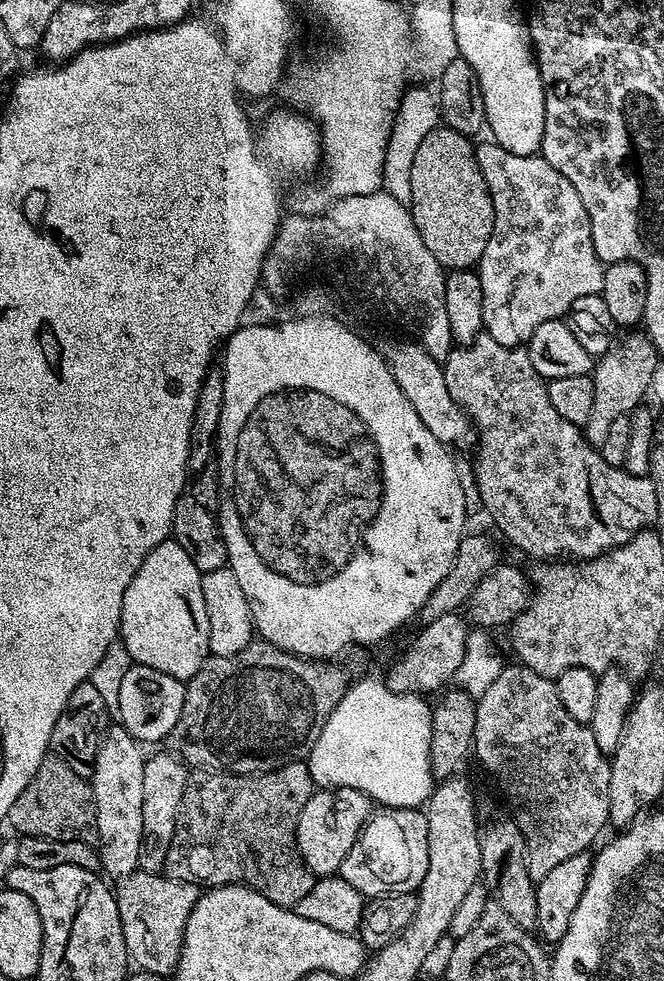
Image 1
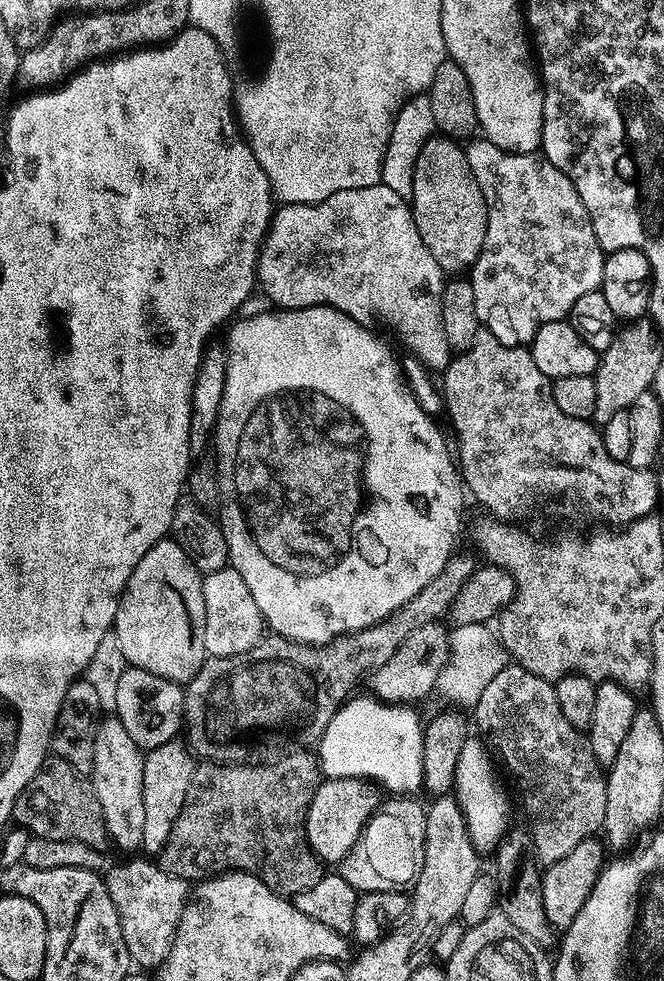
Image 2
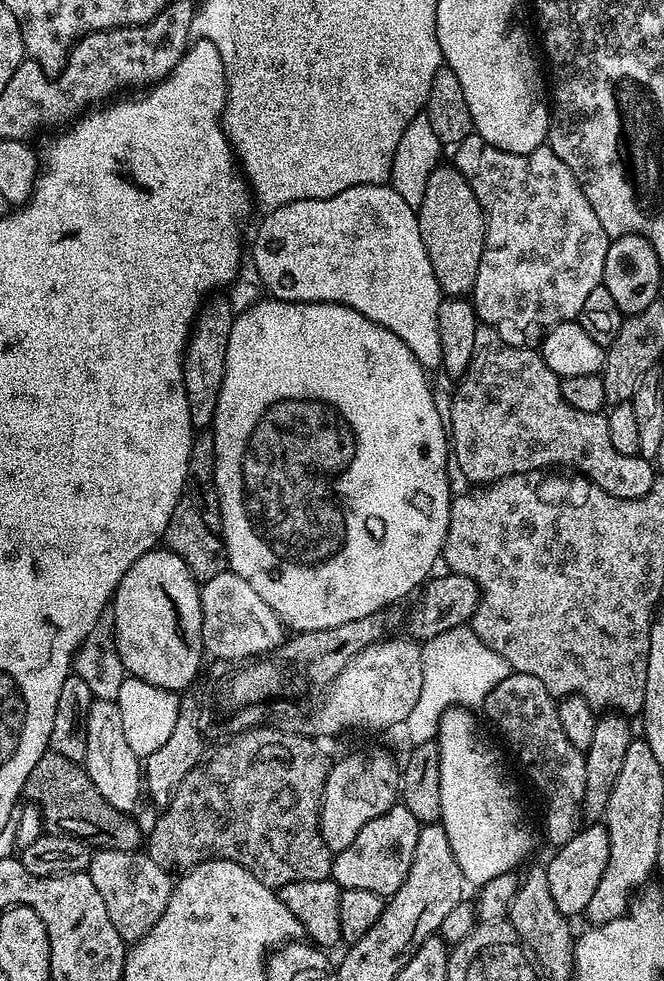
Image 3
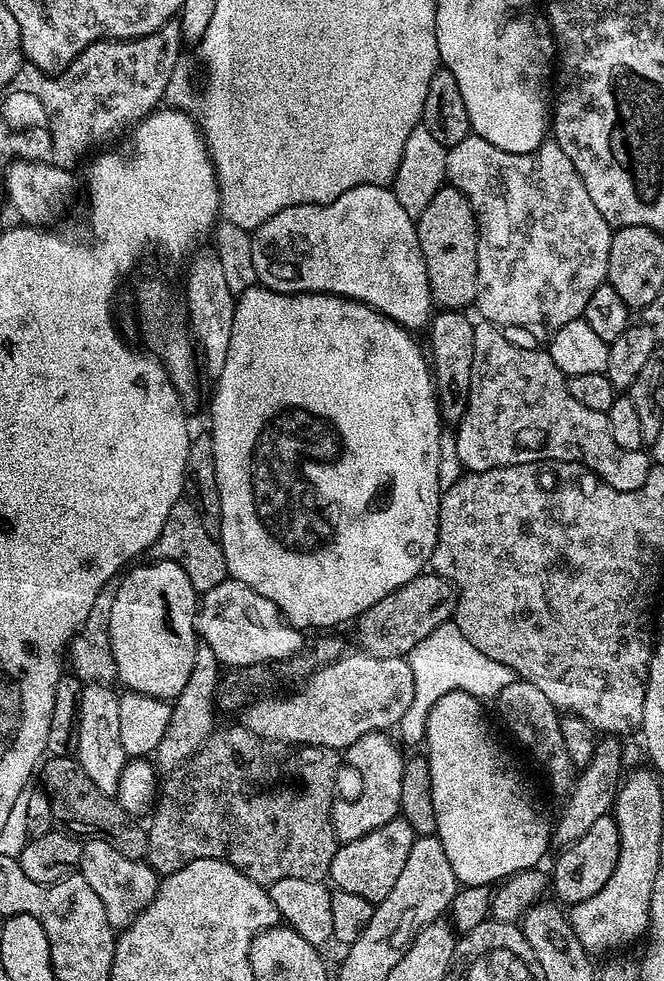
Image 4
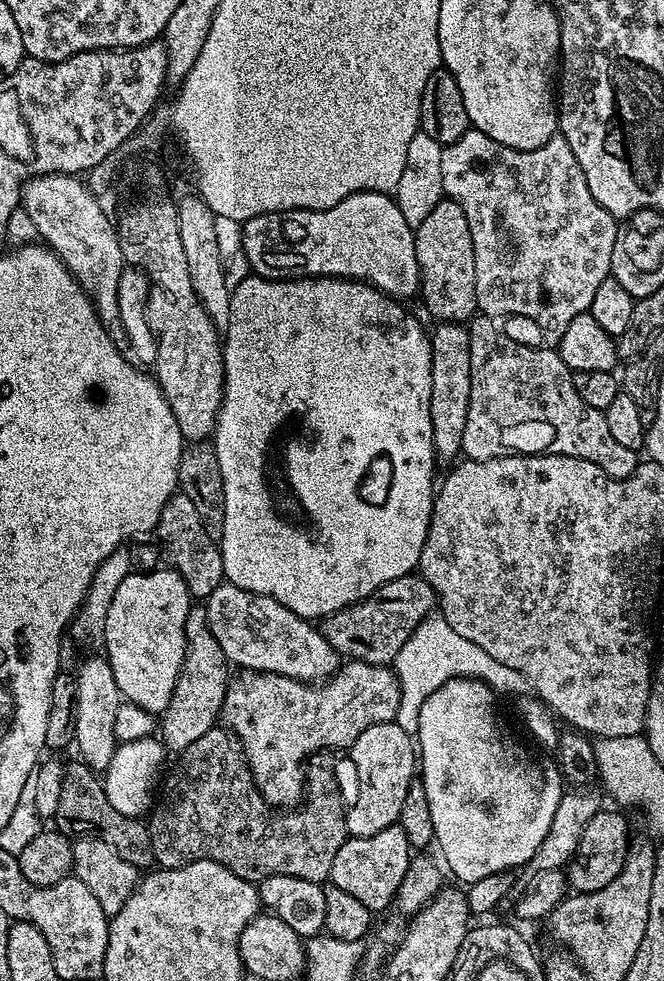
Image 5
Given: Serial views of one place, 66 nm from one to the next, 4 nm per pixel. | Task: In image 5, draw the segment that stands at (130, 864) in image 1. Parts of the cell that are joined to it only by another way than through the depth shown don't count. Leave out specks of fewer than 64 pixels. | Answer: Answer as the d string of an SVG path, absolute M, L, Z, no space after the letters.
M98 654L89 655L87 659L88 661L74 672L78 686L74 748L80 751L79 759L93 772L104 774L118 747L114 734L114 718L118 715L118 706L122 702L122 697L107 659Z

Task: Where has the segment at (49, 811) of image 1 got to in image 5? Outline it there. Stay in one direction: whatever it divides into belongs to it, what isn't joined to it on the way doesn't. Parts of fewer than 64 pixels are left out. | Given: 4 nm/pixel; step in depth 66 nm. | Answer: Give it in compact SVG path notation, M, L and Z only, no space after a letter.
M75 762L68 764L62 778L62 795L58 797L58 810L54 824L59 831L69 838L91 838L106 842L118 858L126 858L138 870L148 870L156 864L154 846L148 833L148 825L143 819L127 817L118 813L107 801L106 790L87 764Z

